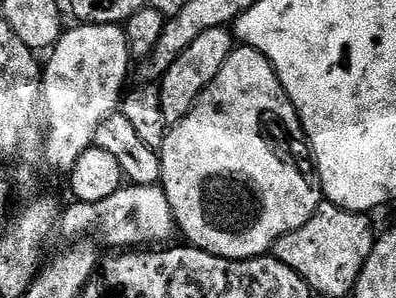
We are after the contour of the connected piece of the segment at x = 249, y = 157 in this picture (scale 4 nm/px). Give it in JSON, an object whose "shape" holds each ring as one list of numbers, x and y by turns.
{"shape":[[254,51,239,52,231,52,225,67,221,67,217,79,209,83,189,115,168,128,161,150,161,188,169,199,178,232,187,236,188,246,230,261,237,261,237,255,245,251,227,245,229,241,223,235,225,221,233,221,233,197,267,197,267,217,275,219,275,233,259,233,259,243,265,243,272,250,286,233,300,229,325,201,319,171,307,144,307,133,299,122,299,112,292,101,287,100,279,78,272,75,269,59]]}

